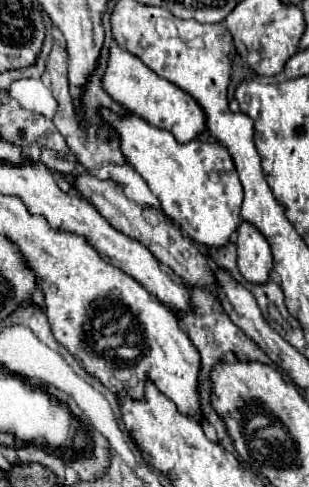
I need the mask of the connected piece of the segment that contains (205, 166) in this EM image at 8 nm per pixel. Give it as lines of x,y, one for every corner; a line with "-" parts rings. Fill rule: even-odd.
103,111
103,117
119,131
123,155
147,181
153,195
161,201
165,215
195,243
211,249
225,247
241,223
239,211
243,203
243,187
227,147
219,141
199,139
177,143
169,131
157,129
137,115
117,117
111,111
-
213,171
219,173
217,181
211,181

